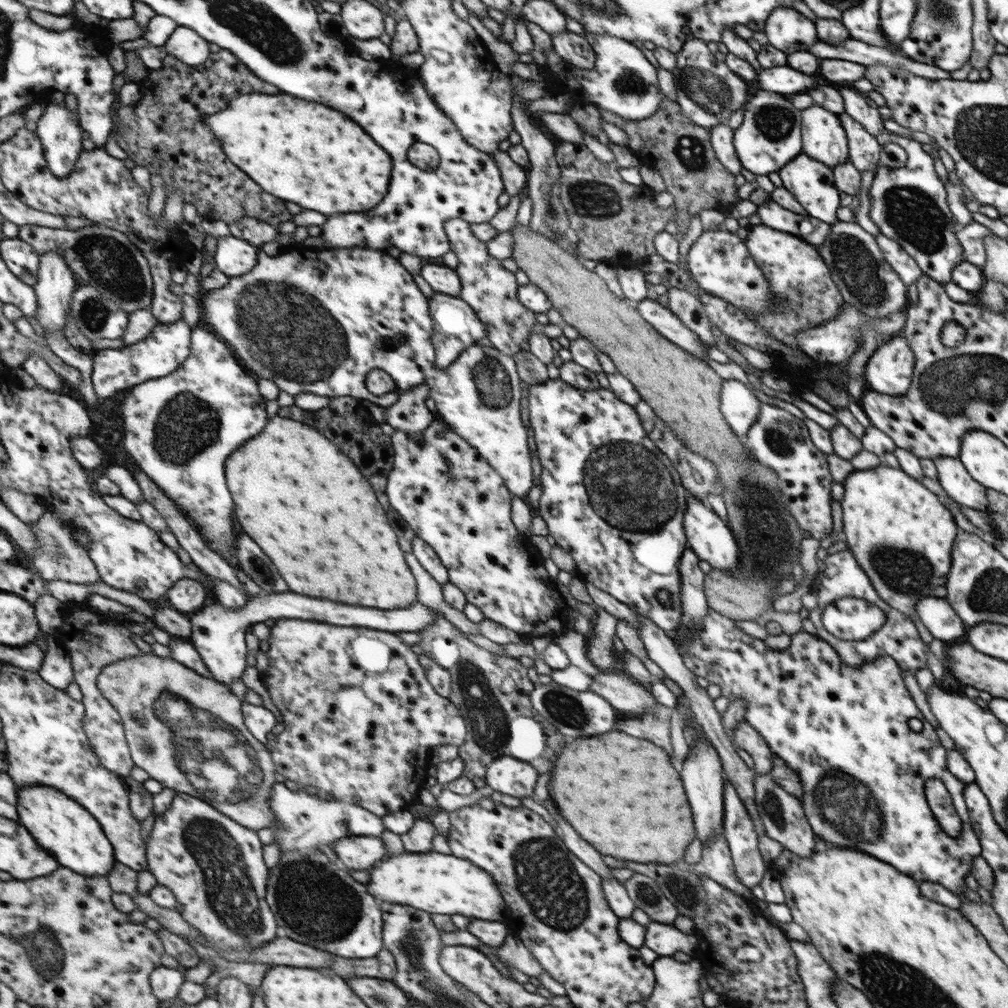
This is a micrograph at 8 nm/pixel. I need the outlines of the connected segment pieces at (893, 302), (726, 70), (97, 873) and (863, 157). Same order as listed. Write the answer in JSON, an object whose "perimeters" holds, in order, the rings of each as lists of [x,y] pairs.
{"perimeters":[[[[857,222],[832,223],[828,238],[817,248],[832,270],[833,279],[843,295],[844,303],[856,306],[862,314],[869,318],[884,318],[892,312],[900,312],[910,303],[907,284],[885,260],[876,243],[876,237],[862,229]]],[[[688,38],[680,52],[676,54],[676,68],[672,71],[676,83],[676,96],[683,113],[691,118],[701,128],[711,130],[720,124],[725,124],[736,110],[744,109],[744,100],[748,98],[748,84],[744,79],[740,80],[738,74],[724,64],[722,60],[716,60],[714,54],[710,54],[704,40]]],[[[44,785],[19,787],[19,792],[20,803],[17,808],[21,822],[62,866],[91,877],[110,876],[116,870],[119,858],[116,856],[115,845],[96,815],[80,804],[80,801],[61,789]]],[[[846,111],[842,114],[843,128],[846,130],[850,144],[849,162],[861,172],[876,169],[880,166],[880,152],[883,147],[877,138],[869,134],[860,122],[854,120]]]]}

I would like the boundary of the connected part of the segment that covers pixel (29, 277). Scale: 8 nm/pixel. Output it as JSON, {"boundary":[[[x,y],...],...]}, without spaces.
{"boundary":[[[6,238],[2,244],[3,256],[8,267],[26,284],[36,286],[40,280],[41,258],[36,248],[22,238]]]}

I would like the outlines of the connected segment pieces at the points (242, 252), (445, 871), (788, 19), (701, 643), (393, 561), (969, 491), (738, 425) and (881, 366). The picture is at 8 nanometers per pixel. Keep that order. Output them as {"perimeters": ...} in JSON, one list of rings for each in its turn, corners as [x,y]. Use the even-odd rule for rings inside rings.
{"perimeters":[[[[232,234],[218,238],[214,257],[216,268],[231,277],[252,273],[261,258],[259,247]]],[[[434,850],[427,853],[404,852],[372,868],[368,892],[372,892],[376,900],[424,909],[424,912],[431,914],[462,914],[468,918],[502,923],[507,902],[495,882],[486,870],[452,854]]],[[[778,8],[767,19],[764,34],[769,43],[784,54],[808,51],[819,41],[815,22],[794,8]]],[[[714,610],[707,612],[707,617],[699,624],[699,630],[696,634],[691,634],[691,640],[685,644],[685,640],[681,640],[679,636],[676,636],[676,630],[673,632],[673,642],[676,644],[680,657],[683,658],[686,668],[692,672],[697,678],[705,678],[710,685],[714,684],[720,686],[722,689],[721,695],[724,698],[728,698],[729,702],[734,702],[738,698],[742,698],[746,702],[746,711],[744,712],[743,720],[750,723],[752,728],[755,728],[762,736],[763,740],[767,743],[770,751],[781,760],[786,761],[796,772],[799,773],[800,780],[803,783],[804,794],[800,798],[802,807],[804,807],[804,814],[810,823],[811,829],[816,836],[832,842],[832,844],[838,844],[838,846],[846,846],[846,848],[856,848],[860,852],[868,852],[870,856],[876,856],[878,860],[884,860],[899,869],[900,872],[907,873],[914,880],[917,881],[932,881],[939,882],[942,886],[948,888],[951,892],[959,894],[960,899],[964,901],[966,897],[962,894],[962,886],[965,884],[967,874],[972,872],[972,861],[974,857],[978,857],[980,854],[980,843],[978,840],[979,835],[975,832],[975,829],[970,825],[970,817],[968,814],[967,804],[964,804],[964,798],[962,798],[962,790],[964,790],[964,781],[961,781],[959,777],[955,775],[948,768],[947,756],[948,750],[940,744],[938,740],[938,734],[934,730],[934,726],[930,726],[922,712],[916,708],[914,700],[910,698],[910,692],[902,680],[902,672],[896,664],[895,658],[890,656],[882,656],[872,662],[862,664],[862,667],[858,669],[848,666],[847,663],[840,658],[839,654],[835,652],[834,648],[831,648],[822,638],[807,634],[805,631],[792,636],[792,644],[790,644],[787,650],[770,650],[766,646],[765,640],[758,640],[754,636],[748,636],[746,632],[742,632],[740,628],[734,625],[734,622],[730,617],[723,616],[716,613]],[[910,718],[918,718],[923,724],[921,731],[916,732],[910,729],[908,720]],[[928,778],[938,778],[944,782],[947,791],[950,793],[953,800],[954,808],[962,821],[962,830],[956,838],[948,836],[942,826],[938,824],[934,814],[932,814],[930,806],[925,796],[924,782]]],[[[282,416],[272,418],[270,424],[268,424],[268,432],[264,432],[264,436],[258,436],[256,440],[250,440],[248,446],[240,448],[240,452],[236,452],[236,456],[232,456],[232,460],[228,460],[228,482],[232,484],[232,494],[236,496],[240,524],[266,550],[266,554],[278,564],[282,576],[288,580],[288,584],[290,584],[290,588],[294,588],[294,592],[300,592],[300,594],[306,594],[306,596],[316,596],[316,598],[330,598],[330,600],[338,600],[338,602],[344,602],[344,604],[380,608],[380,610],[406,608],[412,602],[416,602],[417,586],[414,582],[415,578],[410,574],[410,568],[404,560],[404,552],[400,550],[396,534],[392,532],[392,528],[388,524],[388,518],[386,518],[386,512],[378,504],[372,486],[362,478],[362,474],[358,472],[352,458],[346,456],[332,440],[328,440],[324,434],[320,434],[312,426],[302,424],[298,420],[282,418]]],[[[939,457],[934,459],[937,479],[946,494],[959,505],[986,511],[990,506],[987,488],[980,484],[967,471],[967,467],[958,457]]],[[[724,379],[722,397],[727,423],[743,438],[760,415],[761,401],[750,386],[736,379]]],[[[902,333],[880,341],[865,365],[866,388],[895,397],[904,395],[910,390],[914,366],[914,351]]]]}

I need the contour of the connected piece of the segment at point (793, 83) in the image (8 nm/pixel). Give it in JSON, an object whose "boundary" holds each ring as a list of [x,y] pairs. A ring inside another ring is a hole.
{"boundary":[[[790,66],[762,69],[757,73],[756,88],[781,95],[795,95],[806,92],[818,84],[815,75],[808,75]]]}

